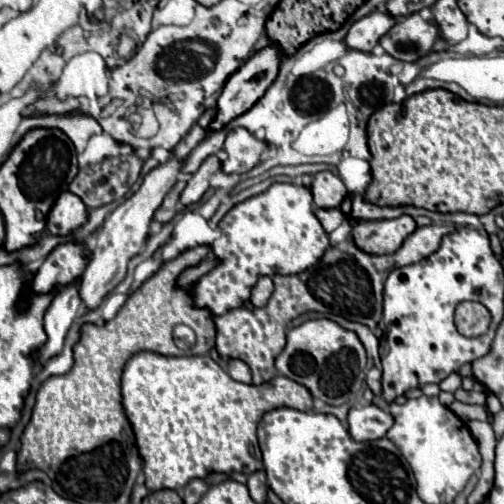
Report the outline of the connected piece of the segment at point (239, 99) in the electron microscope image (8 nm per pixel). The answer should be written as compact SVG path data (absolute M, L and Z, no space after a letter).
M268 46L264 50L260 50L258 54L254 54L246 64L240 66L240 70L236 74L232 74L232 78L228 78L228 82L224 84L220 96L218 96L218 102L216 102L216 114L214 118L210 120L206 132L216 132L216 130L222 130L230 120L242 116L244 112L248 112L256 100L268 90L268 86L274 82L276 74L278 74L278 64L280 64L280 50L276 50L276 46Z

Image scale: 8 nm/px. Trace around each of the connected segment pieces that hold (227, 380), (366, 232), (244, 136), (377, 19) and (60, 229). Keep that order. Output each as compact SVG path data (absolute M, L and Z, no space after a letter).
M138 352L134 354L126 366L124 366L124 374L122 374L122 404L124 404L124 410L126 410L126 416L128 420L132 422L132 428L134 428L134 434L138 434L138 450L140 450L140 456L144 460L144 474L146 474L146 488L148 490L162 490L162 488L170 488L170 490L178 490L182 486L186 486L190 480L194 478L206 478L210 472L220 472L220 474L232 474L232 472L242 472L242 474L252 474L256 470L262 470L262 454L260 454L260 448L258 448L258 440L256 440L256 426L260 422L260 418L274 410L274 408L296 408L296 410L312 410L312 394L298 382L286 378L286 376L276 376L274 380L270 382L264 382L260 386L256 384L242 384L242 382L236 382L228 376L228 372L216 364L210 356L180 356L180 358L174 358L174 356L162 356L162 354L156 354L156 352Z
M346 196L340 210L348 216L352 242L366 254L392 254L402 246L404 238L416 230L412 216L400 216L394 220L354 220L350 216L351 202Z
M232 128L226 136L224 150L226 150L226 160L222 162L222 172L224 174L244 174L252 170L260 162L260 154L266 150L262 140L256 140L248 130L244 128Z
M372 12L350 26L350 30L344 38L344 44L348 50L372 52L372 48L378 44L378 40L394 24L396 24L396 18L388 18L388 14L384 14L384 12Z
M64 192L56 200L56 206L52 206L52 214L48 216L46 230L56 236L68 236L86 222L88 222L86 204L76 194Z

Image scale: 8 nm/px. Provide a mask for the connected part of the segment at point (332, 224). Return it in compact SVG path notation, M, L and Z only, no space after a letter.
M316 208L316 218L320 220L320 224L324 226L324 230L330 234L330 232L334 232L340 224L342 224L342 220L344 220L344 214L336 208L336 210L320 210L320 208Z

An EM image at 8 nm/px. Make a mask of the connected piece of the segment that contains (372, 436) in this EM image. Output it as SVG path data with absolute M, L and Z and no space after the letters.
M374 404L362 408L350 408L348 412L348 432L356 442L378 440L386 436L392 422L394 422L392 414L380 410Z

